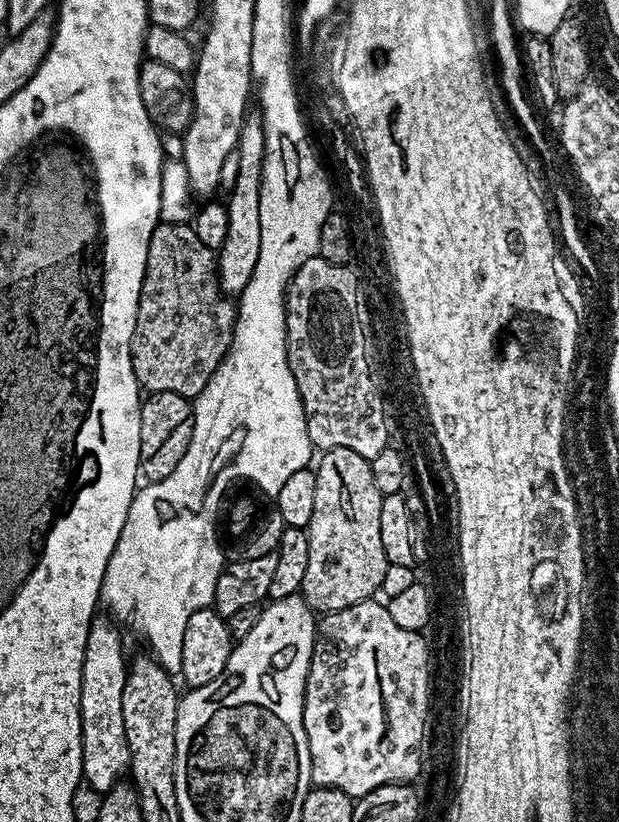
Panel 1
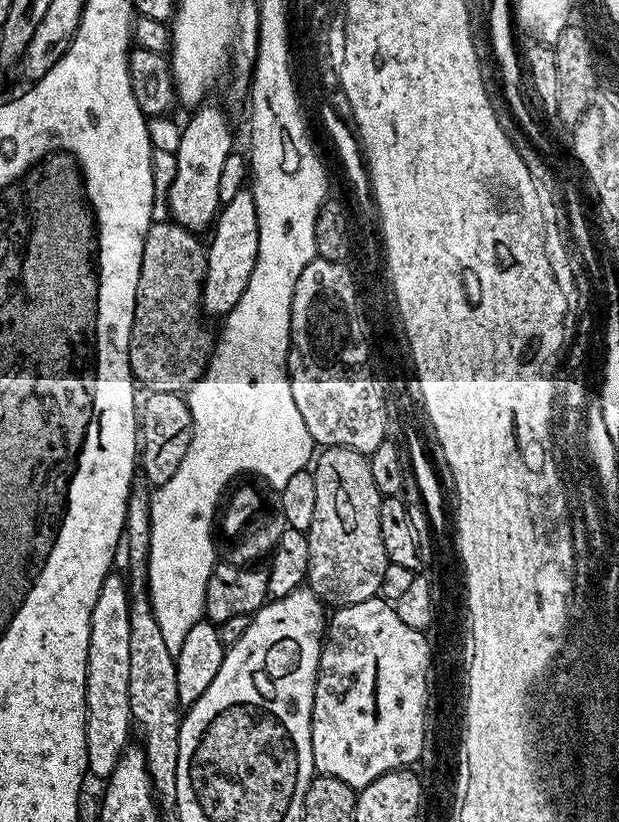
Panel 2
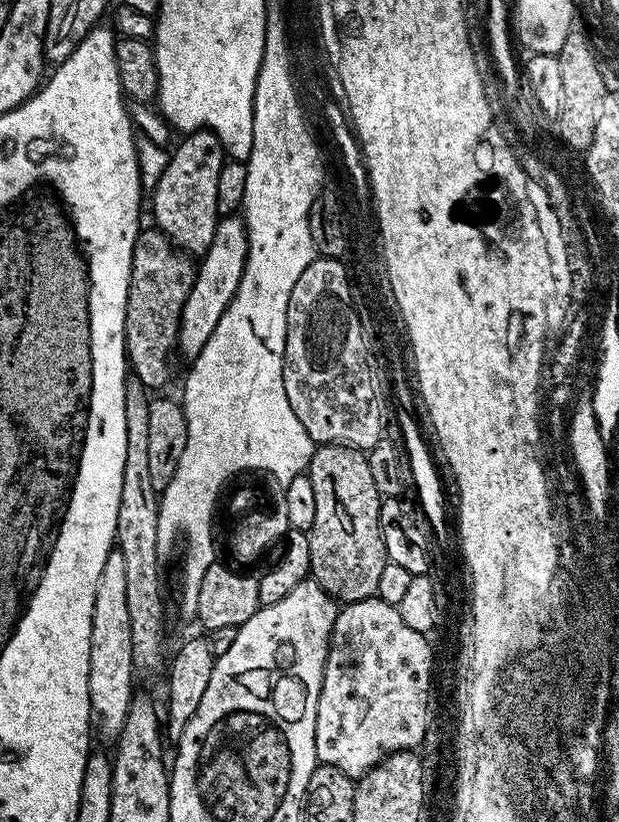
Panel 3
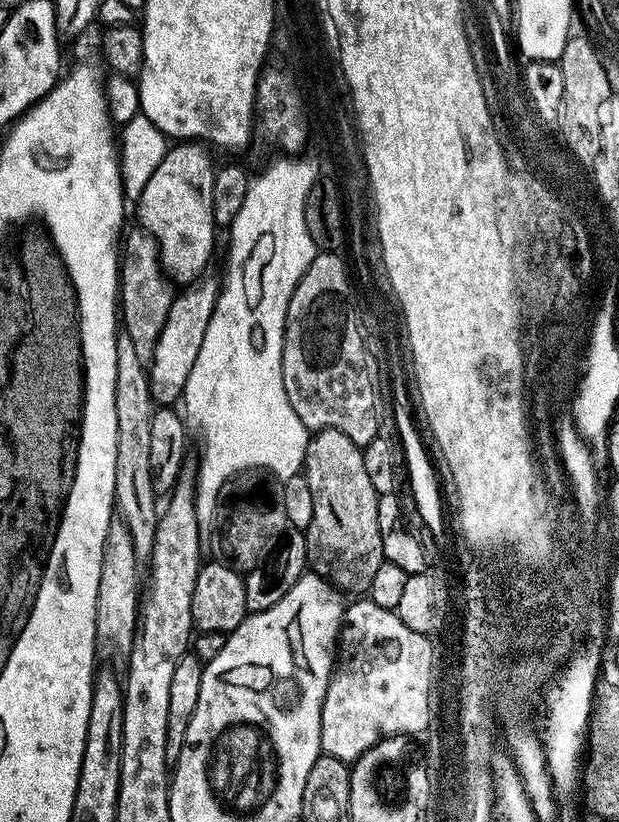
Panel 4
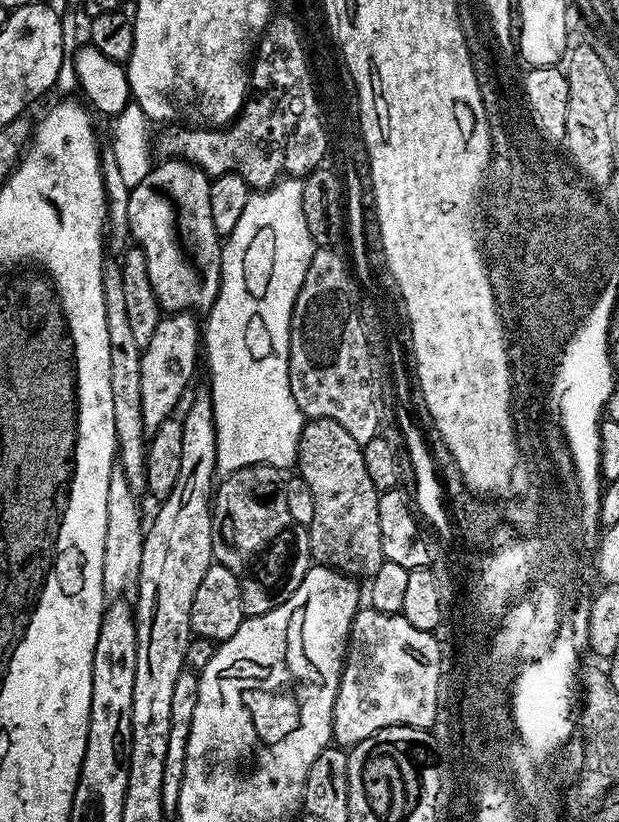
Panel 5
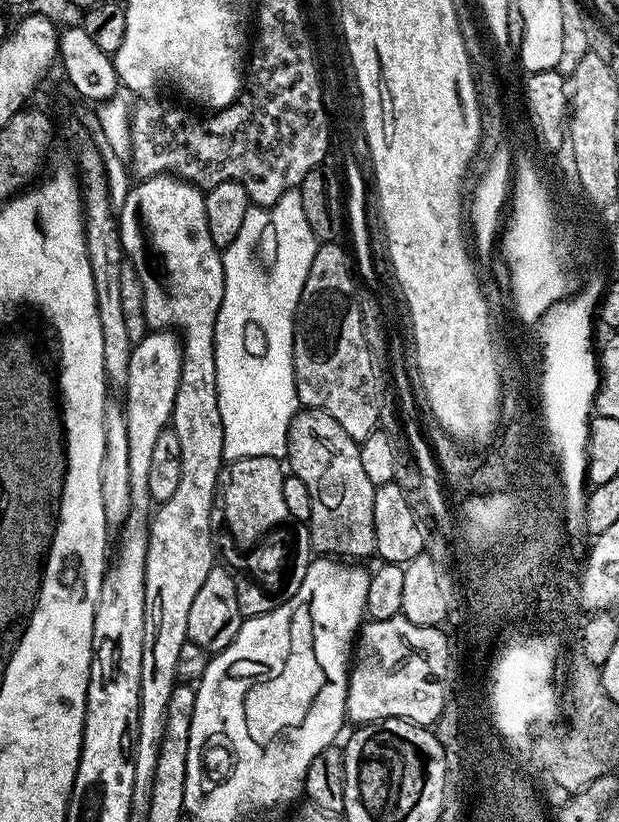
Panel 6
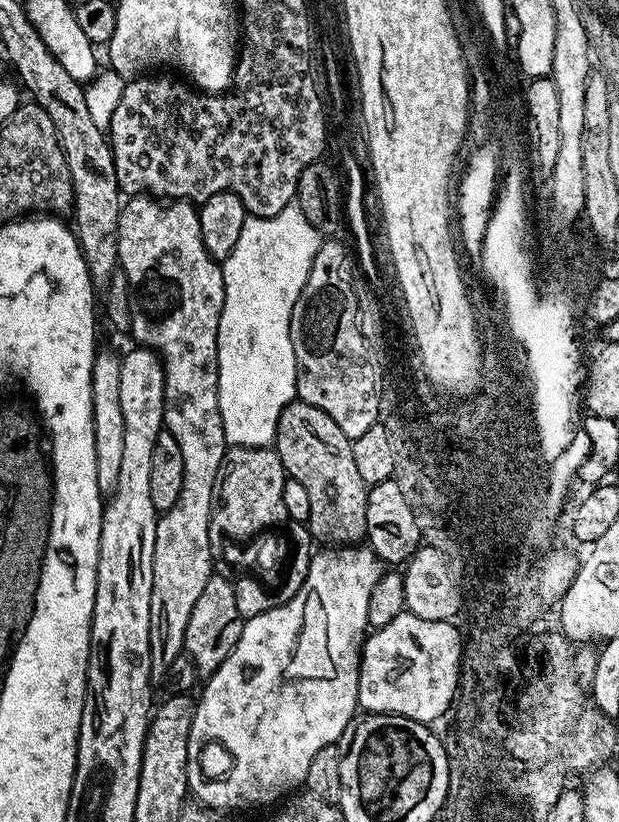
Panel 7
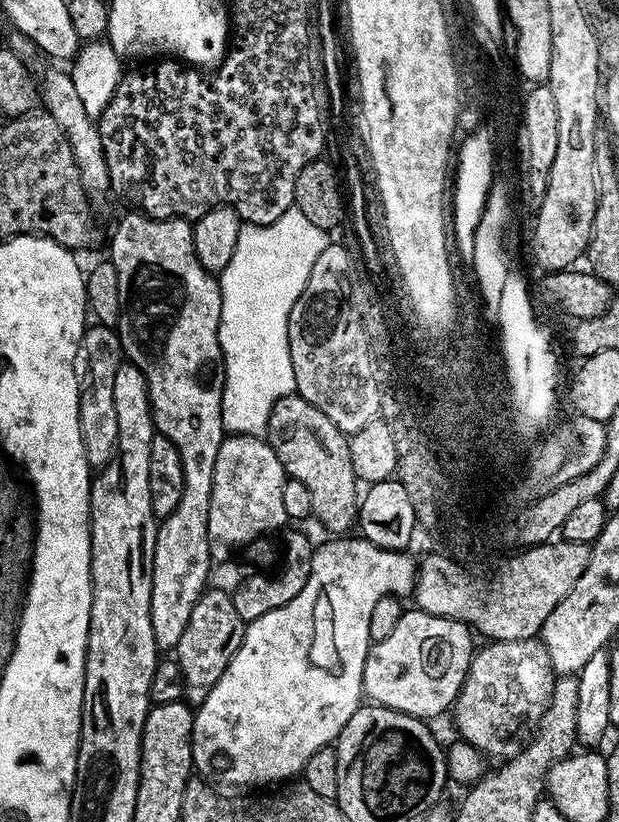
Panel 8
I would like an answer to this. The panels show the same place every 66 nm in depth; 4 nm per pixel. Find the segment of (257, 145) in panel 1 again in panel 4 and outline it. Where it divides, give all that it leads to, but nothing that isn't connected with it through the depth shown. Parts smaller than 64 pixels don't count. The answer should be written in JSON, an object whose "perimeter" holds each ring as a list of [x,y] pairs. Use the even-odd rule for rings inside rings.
{"perimeter":[[[201,279],[185,287],[181,291],[184,293],[181,296],[179,293],[172,301],[166,326],[162,328],[154,358],[148,368],[152,399],[157,405],[175,405],[184,395],[186,378],[190,378],[190,370],[194,370],[194,358],[198,358],[198,350],[202,350],[202,338],[206,338],[206,326],[210,326],[216,300],[220,297],[221,285],[208,279]]]}

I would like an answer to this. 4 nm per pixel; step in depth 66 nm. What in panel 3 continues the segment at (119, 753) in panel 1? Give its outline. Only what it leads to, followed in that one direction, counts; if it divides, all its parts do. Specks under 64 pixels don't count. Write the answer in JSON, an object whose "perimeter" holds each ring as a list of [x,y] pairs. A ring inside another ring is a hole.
{"perimeter":[[[113,550],[98,574],[98,590],[94,590],[94,614],[90,630],[90,702],[92,719],[97,733],[100,732],[109,742],[119,737],[126,722],[132,692],[134,669],[132,647],[130,646],[130,610],[126,606],[126,565],[118,550]]]}

